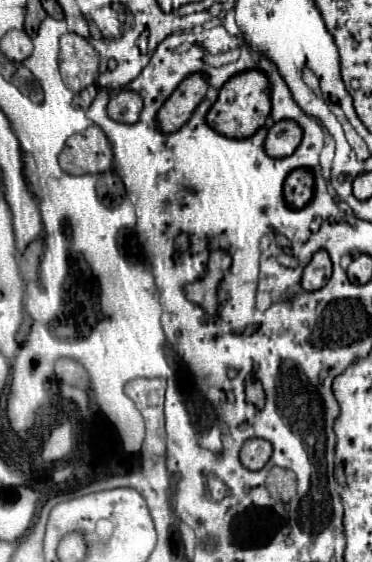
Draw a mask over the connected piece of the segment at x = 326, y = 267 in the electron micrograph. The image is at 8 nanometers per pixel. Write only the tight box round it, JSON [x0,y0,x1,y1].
[302,249,332,291]

